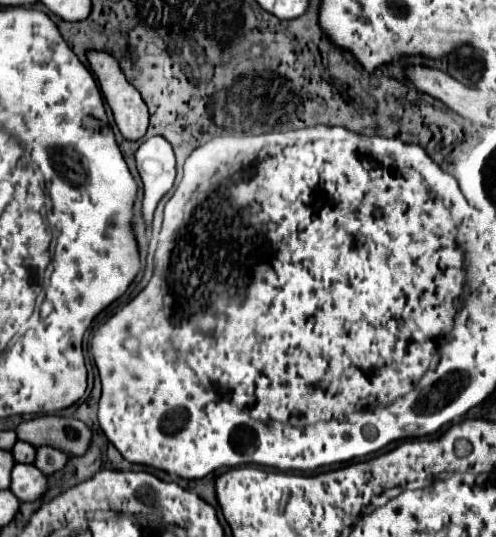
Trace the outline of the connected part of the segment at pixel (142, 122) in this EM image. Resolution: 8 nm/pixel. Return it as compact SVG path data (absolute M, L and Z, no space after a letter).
M89 51L89 63L91 63L91 69L95 71L97 79L99 79L99 85L101 85L101 91L113 111L113 117L115 117L115 123L121 131L121 135L125 139L131 139L131 141L137 141L145 135L147 131L147 125L149 125L149 113L145 109L145 103L139 95L139 91L125 79L123 71L119 69L119 63L107 55L107 53L101 53L101 51Z

